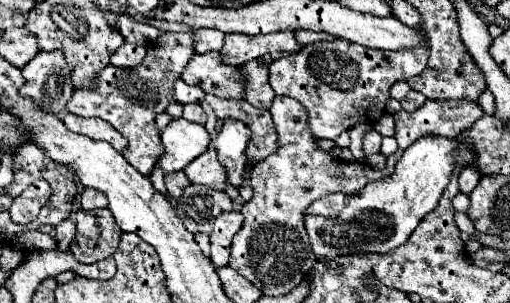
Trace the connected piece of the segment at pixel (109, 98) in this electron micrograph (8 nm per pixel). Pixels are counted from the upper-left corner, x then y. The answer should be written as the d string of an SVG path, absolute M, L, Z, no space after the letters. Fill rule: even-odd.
M193 31L163 33L155 43L149 45L141 65L129 69L107 65L95 77L95 87L75 89L71 101L67 103L67 111L79 117L99 117L109 121L129 141L127 151L121 155L141 175L147 177L163 157L163 143L155 125L155 117L167 109L173 83L179 79L193 53Z

